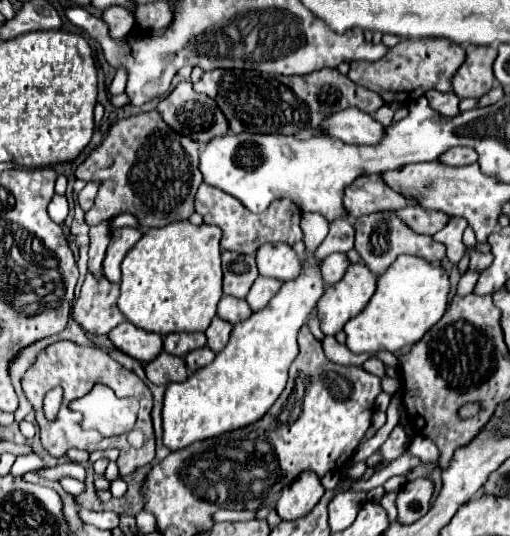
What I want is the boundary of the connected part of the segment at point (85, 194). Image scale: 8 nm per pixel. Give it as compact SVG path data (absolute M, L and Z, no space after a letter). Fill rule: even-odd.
M88 182L88 184L80 190L80 194L78 194L78 204L80 204L80 208L82 208L84 212L92 208L94 198L96 198L96 194L98 194L98 188L100 188L98 182Z

